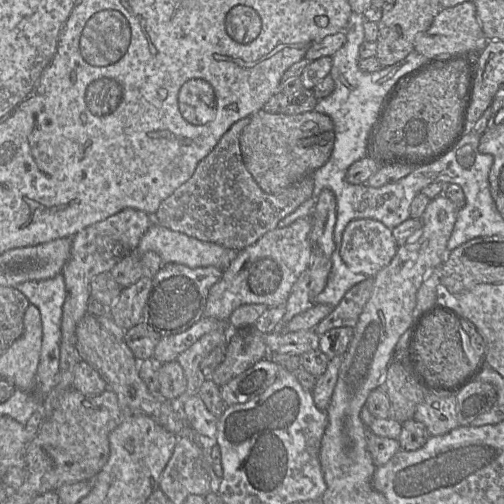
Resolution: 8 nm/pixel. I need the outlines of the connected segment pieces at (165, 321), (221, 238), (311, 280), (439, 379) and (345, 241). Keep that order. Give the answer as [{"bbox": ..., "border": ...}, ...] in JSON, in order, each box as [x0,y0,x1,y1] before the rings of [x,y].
[{"bbox":[142,264,223,337],"border":[[[163,264],[152,279],[152,287],[144,307],[142,323],[160,337],[182,333],[204,317],[211,287],[223,275],[214,266],[190,268],[182,264]]]},{"bbox":[153,116,314,251],"border":[[[249,116],[241,118],[223,134],[213,150],[198,163],[191,178],[161,202],[153,216],[155,222],[198,240],[240,251],[256,243],[265,233],[277,228],[283,218],[312,197],[314,190],[312,175],[303,177],[275,194],[266,193],[260,188],[245,166],[239,142],[241,132],[249,124],[250,119]]]},{"bbox":[277,188,337,331],"border":[[[324,188],[318,195],[316,207],[312,214],[312,229],[309,234],[311,246],[311,261],[308,269],[304,271],[293,285],[291,293],[284,304],[285,314],[277,331],[284,331],[288,322],[296,315],[310,309],[318,295],[326,287],[332,269],[332,254],[335,250],[334,228],[336,223],[337,203],[333,192]]]},{"bbox":[412,310,473,387],"border":[[[436,310],[422,320],[414,338],[412,359],[417,373],[427,384],[435,387],[458,387],[473,368],[473,363],[462,350],[462,331],[458,320],[442,310]]]},{"bbox":[340,219,398,277],"border":[[[355,219],[343,232],[340,254],[352,272],[374,277],[389,265],[398,247],[392,230],[382,222]]]}]

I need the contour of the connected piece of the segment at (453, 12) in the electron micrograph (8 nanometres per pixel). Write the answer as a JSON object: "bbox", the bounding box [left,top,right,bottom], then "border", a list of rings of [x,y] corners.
{"bbox":[414,1,487,59],"border":[[[468,1],[450,8],[442,8],[435,16],[431,26],[416,37],[414,51],[426,58],[433,59],[470,57],[476,56],[474,52],[480,53],[487,42],[477,18],[476,7],[472,1]]]}

